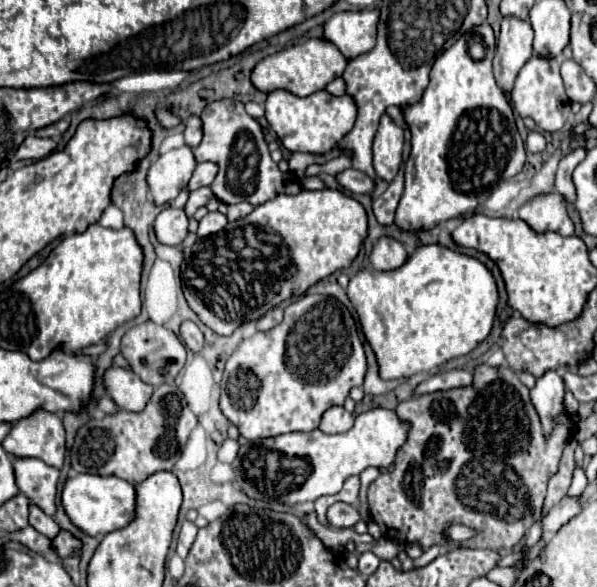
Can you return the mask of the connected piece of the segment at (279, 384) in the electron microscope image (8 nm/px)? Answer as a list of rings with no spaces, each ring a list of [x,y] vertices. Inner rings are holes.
[[[306,294],[300,300],[292,302],[290,306],[286,306],[284,310],[284,320],[266,330],[266,332],[256,332],[252,338],[244,340],[238,350],[228,358],[226,368],[224,368],[224,376],[222,376],[222,394],[220,394],[220,410],[224,412],[224,416],[238,428],[238,432],[246,438],[246,440],[258,440],[258,438],[270,438],[270,436],[280,436],[286,432],[312,432],[314,428],[318,428],[318,420],[322,418],[322,412],[326,412],[332,406],[342,406],[344,400],[348,398],[350,390],[354,386],[362,386],[364,382],[364,374],[366,374],[366,354],[364,354],[364,346],[360,342],[358,336],[358,328],[354,318],[350,316],[350,312],[346,310],[346,306],[342,306],[336,298],[330,296],[320,296],[320,294]]]

